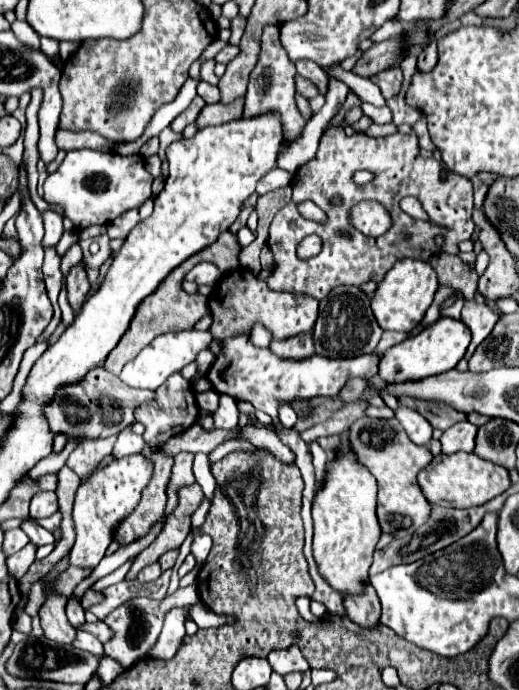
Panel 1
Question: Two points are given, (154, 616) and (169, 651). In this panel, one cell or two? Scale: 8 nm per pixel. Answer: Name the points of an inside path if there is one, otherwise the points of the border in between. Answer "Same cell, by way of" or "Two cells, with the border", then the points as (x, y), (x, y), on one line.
Two cells, with the border (147, 657), (147, 653), (156, 643), (162, 631), (167, 613), (172, 608), (187, 608)

